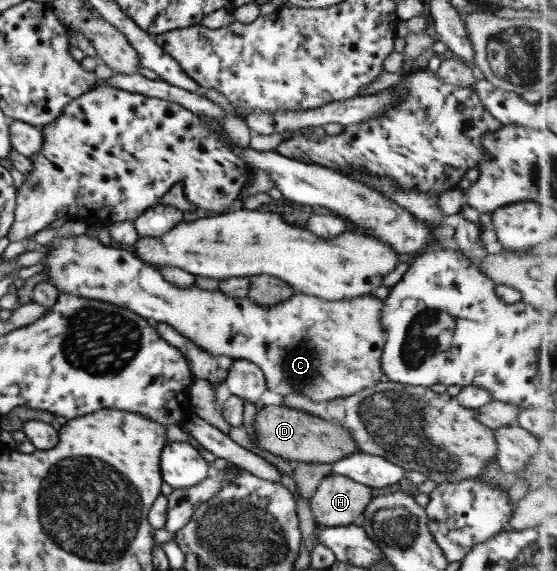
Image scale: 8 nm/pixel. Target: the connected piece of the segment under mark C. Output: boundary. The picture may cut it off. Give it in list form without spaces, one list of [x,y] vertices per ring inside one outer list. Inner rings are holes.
[[[70,234],[54,241],[51,249],[41,258],[44,263],[41,272],[57,292],[59,290],[126,308],[151,323],[169,324],[203,351],[214,356],[253,362],[262,371],[265,390],[276,392],[280,396],[301,392],[312,402],[326,402],[340,396],[352,396],[384,379],[380,368],[380,355],[385,343],[385,330],[380,322],[384,301],[372,297],[371,294],[344,300],[324,300],[294,292],[284,302],[259,306],[245,296],[230,298],[222,296],[220,292],[208,292],[198,288],[178,290],[133,252],[107,247],[88,234]]]

